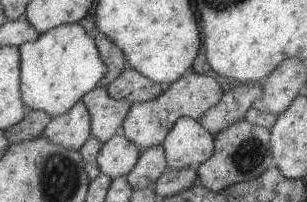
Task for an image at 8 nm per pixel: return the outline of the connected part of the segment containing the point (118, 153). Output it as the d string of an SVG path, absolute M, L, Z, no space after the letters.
M118 131L101 146L95 163L100 173L107 174L111 179L125 177L137 163L140 152L133 142L126 140Z

